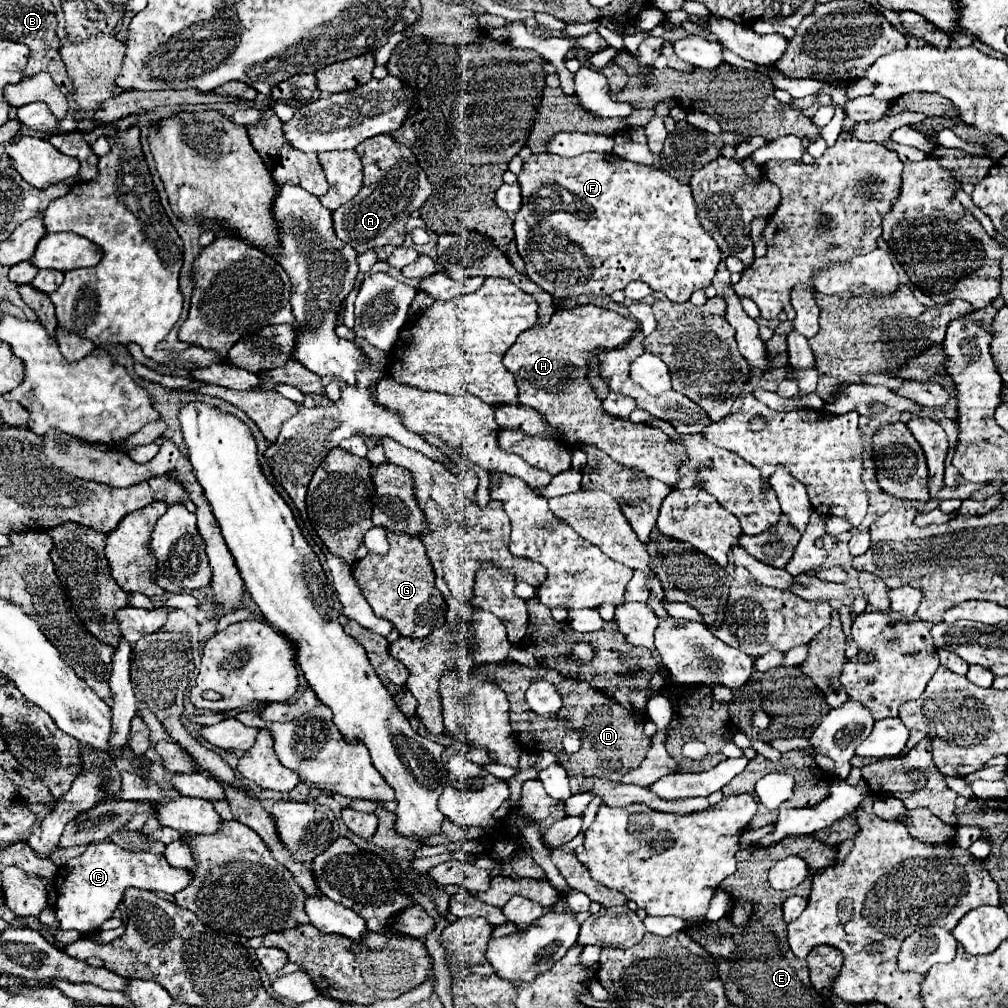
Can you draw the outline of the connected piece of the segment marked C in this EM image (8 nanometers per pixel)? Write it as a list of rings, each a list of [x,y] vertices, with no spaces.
[[[182,839],[166,845],[164,855],[152,855],[146,851],[140,853],[124,851],[112,841],[88,845],[84,855],[70,859],[64,867],[58,869],[58,875],[54,879],[54,889],[58,893],[58,905],[54,907],[58,929],[76,930],[81,934],[95,933],[106,919],[112,917],[114,909],[122,901],[124,889],[138,887],[138,889],[150,889],[174,895],[176,891],[184,889],[184,885],[190,881],[188,871],[194,871],[194,867],[196,863],[192,859],[190,847],[186,847]]]

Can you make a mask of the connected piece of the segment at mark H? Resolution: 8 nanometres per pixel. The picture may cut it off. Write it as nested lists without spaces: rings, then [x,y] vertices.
[[[596,305],[556,309],[546,327],[532,327],[524,331],[504,353],[502,363],[516,379],[520,395],[518,401],[538,411],[546,419],[546,423],[560,433],[562,439],[566,437],[568,449],[584,445],[600,447],[620,465],[644,471],[646,475],[666,485],[674,485],[680,479],[680,443],[668,443],[668,439],[664,439],[664,433],[656,431],[654,427],[644,427],[642,423],[612,419],[610,415],[604,415],[602,403],[596,399],[596,393],[586,379],[586,353],[620,347],[632,337],[634,331],[636,323],[632,319]]]

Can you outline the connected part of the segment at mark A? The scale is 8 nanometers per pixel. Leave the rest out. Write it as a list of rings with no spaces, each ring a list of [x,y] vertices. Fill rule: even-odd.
[[[390,135],[366,139],[356,147],[356,153],[360,155],[364,167],[364,185],[352,201],[332,213],[336,237],[352,245],[358,255],[382,245],[402,245],[410,213],[434,193],[434,187],[420,169],[414,153],[406,145],[396,143]]]

